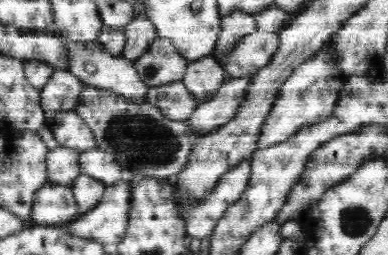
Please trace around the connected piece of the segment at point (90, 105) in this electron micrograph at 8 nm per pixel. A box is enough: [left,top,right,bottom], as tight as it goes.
[74,85,204,180]

